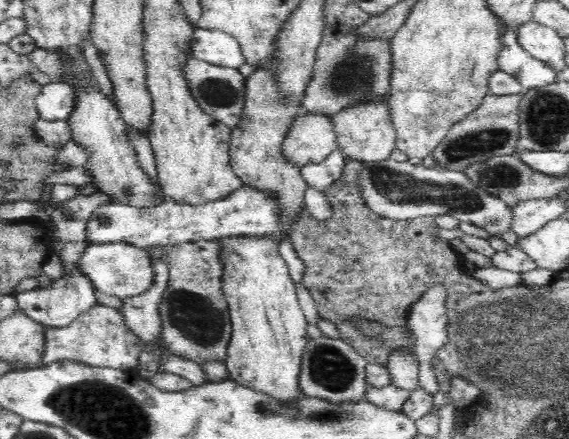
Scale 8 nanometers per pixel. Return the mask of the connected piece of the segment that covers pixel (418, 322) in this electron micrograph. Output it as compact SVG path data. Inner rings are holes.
M443 282L433 284L427 291L421 294L421 297L410 307L408 315L409 326L415 335L415 342L412 343L412 349L415 357L419 362L419 381L418 385L429 390L429 392L438 392L439 382L437 382L437 374L433 370L433 357L437 355L437 351L441 347L445 347L445 343L449 342L449 316L447 315L447 297L449 290Z

